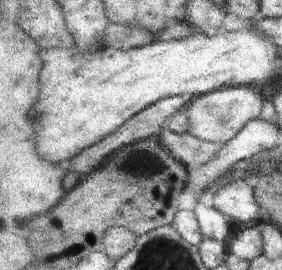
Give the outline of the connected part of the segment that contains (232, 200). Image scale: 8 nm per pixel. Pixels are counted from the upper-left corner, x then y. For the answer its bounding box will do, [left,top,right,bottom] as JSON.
[214,180,259,222]

